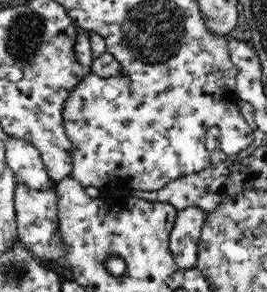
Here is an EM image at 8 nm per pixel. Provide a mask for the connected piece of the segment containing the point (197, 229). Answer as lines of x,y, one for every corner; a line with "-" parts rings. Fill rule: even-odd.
203,209
179,210
177,213
169,236
169,249
173,262
180,269
197,265
201,229
207,214

